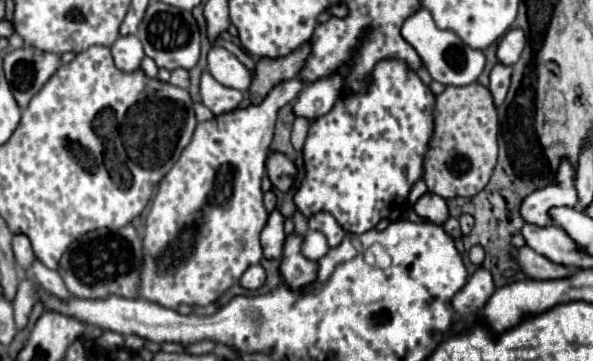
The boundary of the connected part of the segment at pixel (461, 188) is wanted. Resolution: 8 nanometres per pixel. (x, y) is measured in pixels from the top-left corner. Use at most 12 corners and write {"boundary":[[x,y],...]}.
{"boundary":[[446,86],[424,156],[428,190],[472,198],[498,158],[486,86]]}

